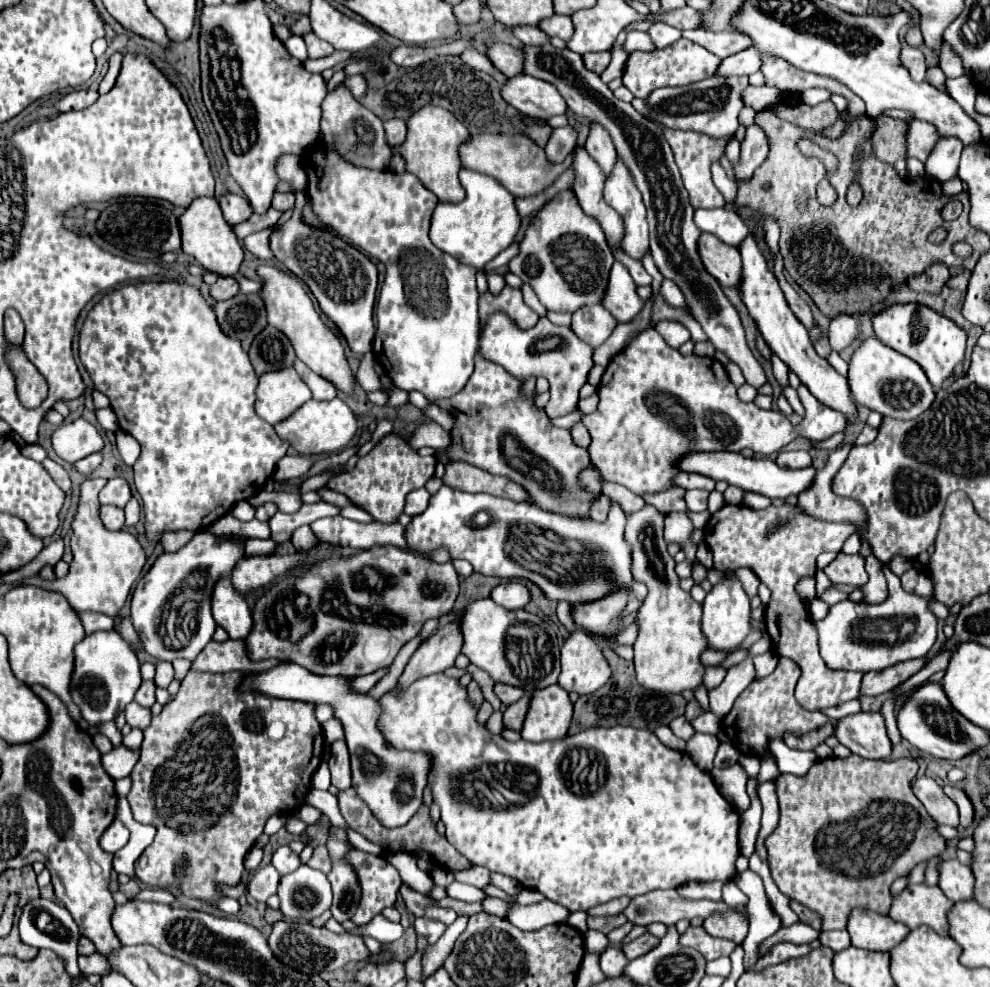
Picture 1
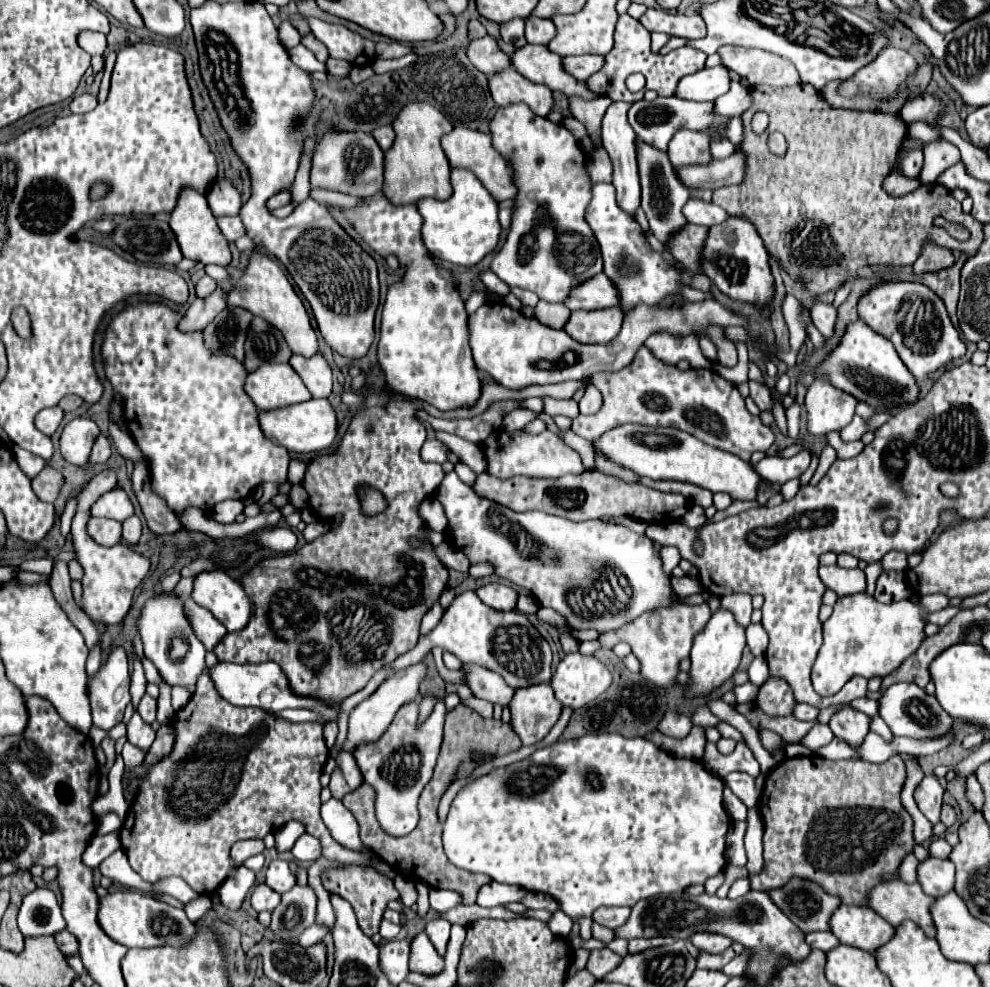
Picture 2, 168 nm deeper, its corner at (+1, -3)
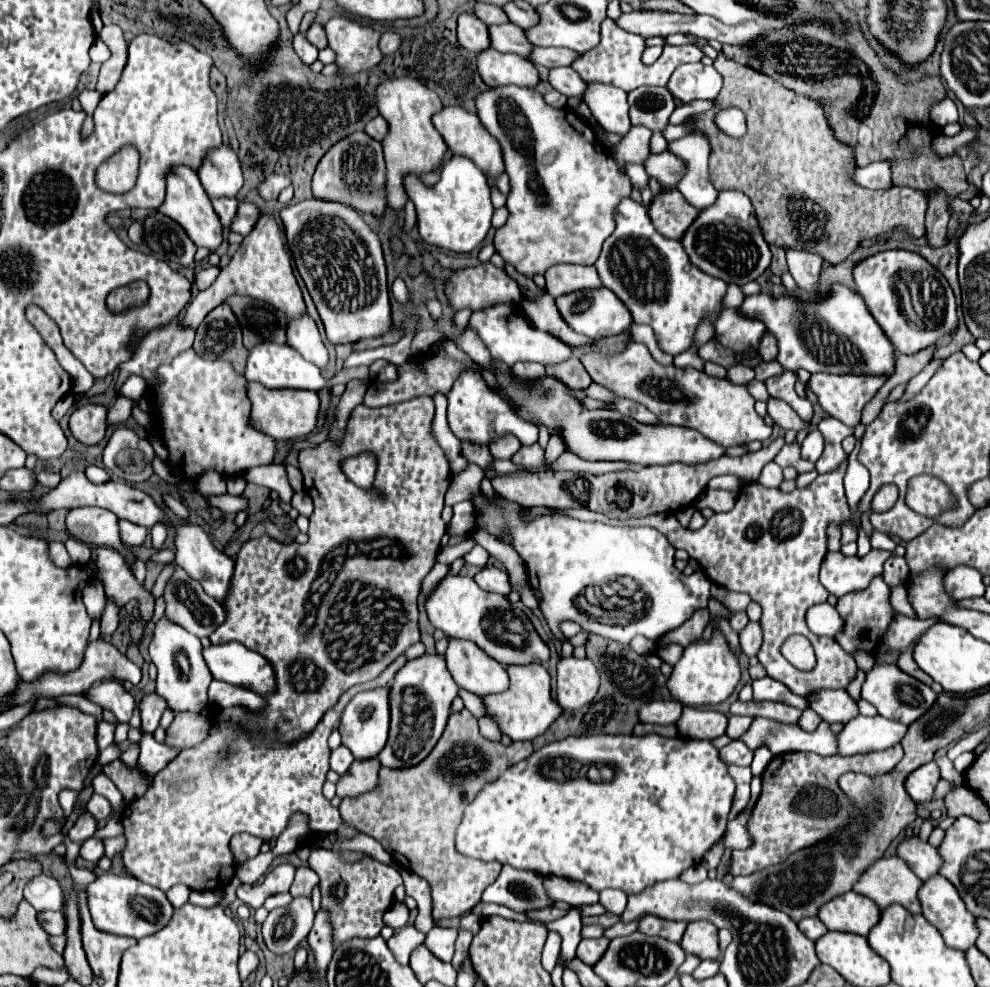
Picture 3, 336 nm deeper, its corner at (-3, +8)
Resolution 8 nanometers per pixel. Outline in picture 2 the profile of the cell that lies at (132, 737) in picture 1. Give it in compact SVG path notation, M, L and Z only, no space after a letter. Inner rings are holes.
M127 741L121 755L123 755L123 761L125 761L125 773L131 773L131 771L135 771L145 761L147 751L143 751L143 749L139 749L139 747L135 747L135 745L131 745Z

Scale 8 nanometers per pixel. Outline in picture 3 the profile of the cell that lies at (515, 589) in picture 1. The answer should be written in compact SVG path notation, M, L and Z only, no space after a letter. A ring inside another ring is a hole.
M483 568L481 572L477 572L473 576L473 580L477 582L479 588L483 588L485 592L497 592L497 594L509 594L511 586L509 586L509 576L507 572L499 570L499 568Z

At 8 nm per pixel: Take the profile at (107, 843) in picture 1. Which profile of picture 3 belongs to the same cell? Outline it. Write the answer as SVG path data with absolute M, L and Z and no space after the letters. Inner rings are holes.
M89 838L83 842L81 846L81 858L83 860L89 860L89 862L97 862L101 856L103 856L103 842L99 838Z

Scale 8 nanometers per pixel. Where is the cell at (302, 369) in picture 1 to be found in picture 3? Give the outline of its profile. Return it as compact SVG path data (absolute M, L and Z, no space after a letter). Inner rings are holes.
M309 314L291 318L287 322L287 344L297 352L301 352L307 360L317 364L319 368L325 368L327 348L319 336L315 320Z

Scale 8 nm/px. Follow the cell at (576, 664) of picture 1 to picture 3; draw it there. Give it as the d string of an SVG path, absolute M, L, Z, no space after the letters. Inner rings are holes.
M561 658L557 666L557 690L555 700L563 710L577 710L589 704L599 688L599 674L591 660Z

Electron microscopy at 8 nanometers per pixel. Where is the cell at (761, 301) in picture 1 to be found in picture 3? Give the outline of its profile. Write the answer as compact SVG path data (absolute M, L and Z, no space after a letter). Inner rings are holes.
M721 190L715 204L699 210L681 244L697 268L727 284L731 284L731 278L759 278L771 262L771 252L755 220L755 210L747 196L737 190Z

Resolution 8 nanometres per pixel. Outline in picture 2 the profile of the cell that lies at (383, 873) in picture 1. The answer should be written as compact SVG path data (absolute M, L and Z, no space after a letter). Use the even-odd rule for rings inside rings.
M363 865L331 867L331 869L325 869L323 871L321 881L323 881L323 887L329 893L343 895L343 899L347 899L353 905L355 915L357 915L357 921L359 921L359 927L361 927L361 931L367 937L371 937L371 935L375 935L379 931L379 923L383 919L383 911L387 909L387 903L391 899L399 899L399 893L393 887L393 879L387 877L387 875L383 875L383 873L379 873L373 867L363 867Z

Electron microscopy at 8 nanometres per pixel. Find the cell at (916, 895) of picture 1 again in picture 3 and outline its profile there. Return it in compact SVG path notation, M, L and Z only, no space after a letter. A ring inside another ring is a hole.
M897 856L873 862L853 884L857 894L871 898L881 910L889 904L901 904L911 914L921 914L917 888L923 882Z

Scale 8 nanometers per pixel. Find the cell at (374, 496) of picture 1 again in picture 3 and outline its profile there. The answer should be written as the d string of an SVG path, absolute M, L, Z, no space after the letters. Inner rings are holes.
M429 396L369 410L359 404L351 414L341 446L327 440L317 448L299 452L305 490L315 504L309 518L309 540L305 544L281 544L269 536L261 536L245 542L235 562L229 594L223 600L227 618L209 636L211 644L241 642L267 658L275 670L275 692L265 696L263 710L255 712L233 706L221 710L219 720L237 724L251 734L261 732L263 742L297 742L313 732L321 716L335 706L347 688L375 680L401 652L419 642L417 596L423 578L435 564L439 542L447 532L441 510L451 482L449 462L431 430L433 416L435 404ZM363 448L379 460L371 492L363 492L339 468L339 460L359 454Z

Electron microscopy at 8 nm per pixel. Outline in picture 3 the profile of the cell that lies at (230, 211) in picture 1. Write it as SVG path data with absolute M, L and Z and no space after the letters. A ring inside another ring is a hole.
M221 144L209 150L203 156L197 174L209 198L219 198L219 196L235 198L243 186L239 158L229 144Z

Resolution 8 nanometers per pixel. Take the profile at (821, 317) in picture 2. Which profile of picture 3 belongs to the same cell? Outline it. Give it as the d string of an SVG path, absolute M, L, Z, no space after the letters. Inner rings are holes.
M785 250L789 272L795 278L797 286L809 294L817 294L817 278L821 272L823 258L805 250Z

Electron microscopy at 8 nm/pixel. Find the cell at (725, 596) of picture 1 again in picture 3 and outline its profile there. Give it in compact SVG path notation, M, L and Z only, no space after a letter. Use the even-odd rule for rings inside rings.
M715 630L709 640L701 638L695 644L689 644L681 656L681 660L673 666L673 672L667 680L669 694L681 702L683 706L715 706L725 702L735 686L739 684L739 660L729 650L725 636L721 630Z

